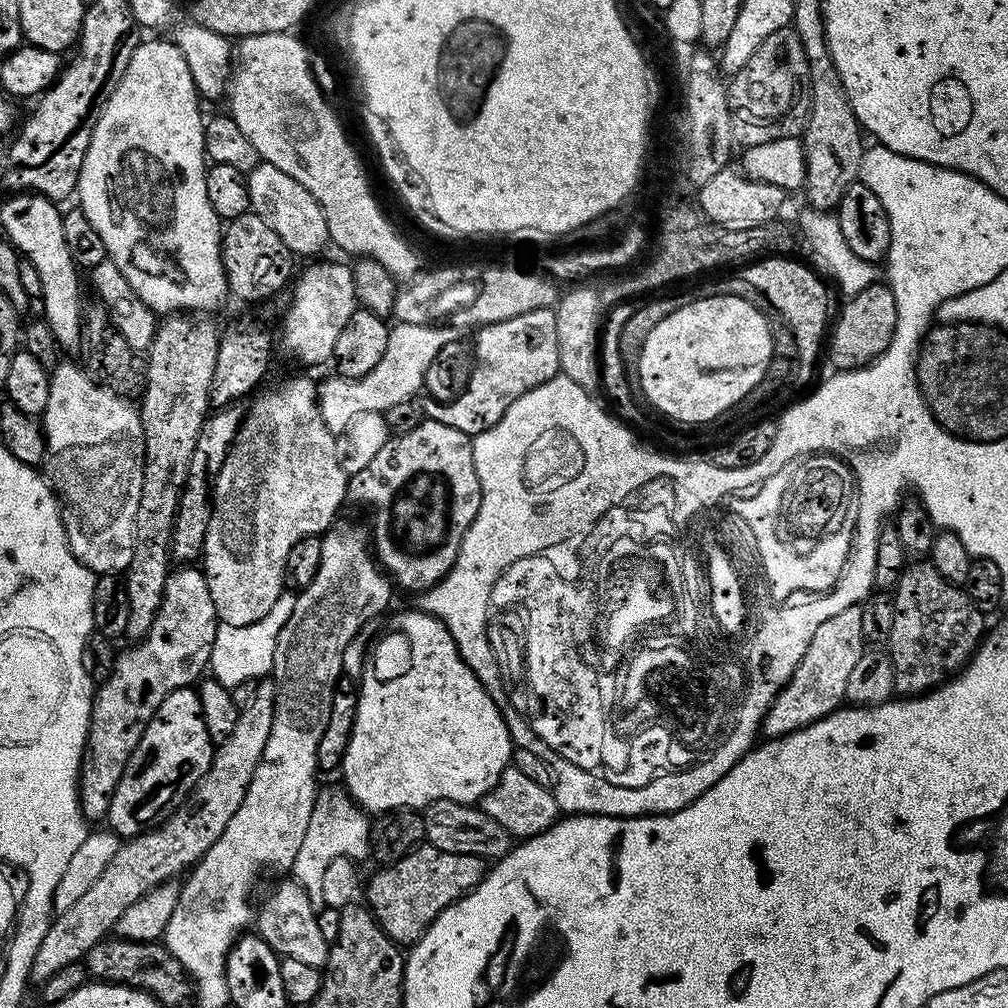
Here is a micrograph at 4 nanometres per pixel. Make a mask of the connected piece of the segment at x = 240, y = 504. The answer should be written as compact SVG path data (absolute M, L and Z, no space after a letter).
M296 376L263 392L247 405L238 434L226 454L226 462L216 475L210 526L202 553L202 571L206 586L210 586L210 598L214 598L216 619L234 627L250 626L269 613L286 588L286 554L290 554L294 542L303 536L323 534L332 527L340 503L345 503L350 479L341 464L341 453L336 453L337 437L320 413L317 381Z

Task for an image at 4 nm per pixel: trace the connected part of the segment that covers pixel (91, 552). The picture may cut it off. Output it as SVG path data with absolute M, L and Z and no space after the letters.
M57 363L50 379L50 398L42 417L46 442L42 472L62 505L68 548L91 572L123 573L134 554L134 518L138 518L138 501L142 499L144 431L137 405L103 383L95 384L76 364Z

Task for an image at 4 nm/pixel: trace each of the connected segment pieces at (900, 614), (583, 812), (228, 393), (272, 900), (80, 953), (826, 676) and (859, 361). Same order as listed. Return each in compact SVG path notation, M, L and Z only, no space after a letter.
M912 562L905 567L890 596L894 606L894 623L886 641L886 651L892 660L896 675L895 691L901 697L911 698L940 687L945 680L957 675L976 653L981 640L985 639L985 613L974 606L970 594L959 584L952 584L942 574L938 574L931 562Z
M503 705L500 707L500 713L510 730L513 745L522 750L531 750L533 754L538 754L538 758L542 758L542 762L546 762L546 766L550 766L552 771L551 789L556 804L561 813L574 816L634 818L635 816L661 816L667 812L677 812L690 806L690 802L702 798L702 794L706 794L706 790L710 790L710 786L714 786L714 782L721 780L740 760L734 754L734 746L732 746L730 739L726 749L720 749L720 752L717 752L713 757L693 763L683 776L674 775L659 782L650 782L643 790L629 788L629 790L623 791L620 787L613 788L609 783L603 783L592 776L587 776L585 772L580 772L580 768L572 768L572 764L564 764L564 760L553 756L544 744L540 744L540 741L532 736L528 728L524 728L520 716L515 717L514 713Z
M244 320L241 324L232 324L228 329L225 327L221 331L220 349L210 390L213 409L239 405L247 401L261 387L259 384L263 382L264 375L268 372L268 363L272 360L272 340L274 344L273 333L271 336L256 320Z
M285 878L268 896L254 916L254 928L270 947L276 951L277 956L289 956L301 962L308 963L318 969L323 969L328 963L328 950L330 941L322 938L318 931L316 921L317 909L310 902L310 898L302 890L302 886L291 878Z
M268 678L261 679L256 697L240 708L234 734L215 745L210 770L206 770L203 778L189 792L187 800L155 828L148 829L141 836L125 839L118 854L110 858L110 866L106 866L102 878L98 878L98 882L94 882L94 886L90 886L90 890L86 890L86 894L70 906L70 910L59 913L48 925L38 946L38 954L34 954L30 973L33 981L42 982L50 978L50 974L62 970L62 966L81 963L85 954L115 929L118 918L127 907L134 906L134 902L138 902L138 898L145 896L150 889L175 881L181 874L187 873L193 864L203 858L206 850L218 842L222 830L226 830L230 818L234 818L238 806L242 806L250 778L254 778L262 750L266 750L275 705L275 683Z
M860 605L850 606L839 614L834 614L834 618L822 622L822 626L818 626L818 630L814 633L814 638L810 638L810 646L806 646L806 654L802 654L802 662L798 662L794 674L784 683L784 689L776 695L776 700L764 715L763 735L768 738L785 736L794 730L818 722L823 716L829 716L841 707L846 694L846 682L850 678L850 673L854 671L854 665L857 664L858 658L862 658L864 651L866 651L866 641L862 634L862 610Z
M877 282L866 286L866 290L847 297L843 302L844 309L841 310L837 320L835 317L830 328L826 356L832 359L832 364L836 367L833 369L836 370L865 368L888 349L894 338L894 330L898 322L896 299L887 283Z

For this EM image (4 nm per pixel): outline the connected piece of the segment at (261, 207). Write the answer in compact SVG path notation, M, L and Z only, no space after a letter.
M263 162L247 173L247 178L251 211L264 219L266 226L270 226L270 230L274 230L274 234L278 234L278 238L286 242L290 251L300 257L312 256L323 250L324 244L329 243L326 214L322 214L322 206L314 198L314 194L310 194L306 186L302 186L302 182L294 182L294 178L286 174L286 170L278 170L278 166Z

